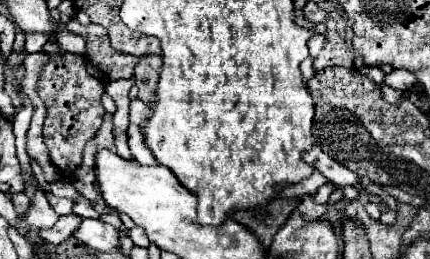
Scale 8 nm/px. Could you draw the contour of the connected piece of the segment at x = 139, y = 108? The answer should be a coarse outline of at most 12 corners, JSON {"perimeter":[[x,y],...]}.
{"perimeter":[[140,99],[130,101],[130,123],[142,125],[148,107]]}

